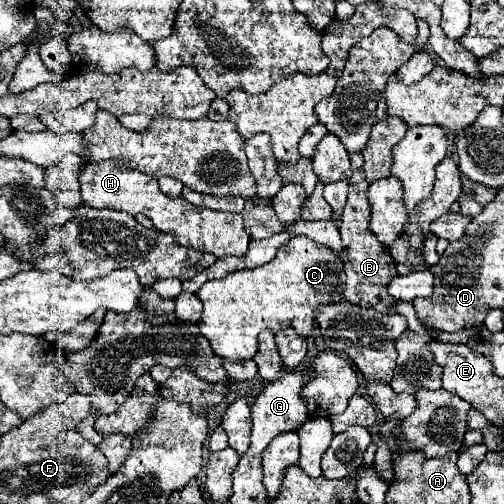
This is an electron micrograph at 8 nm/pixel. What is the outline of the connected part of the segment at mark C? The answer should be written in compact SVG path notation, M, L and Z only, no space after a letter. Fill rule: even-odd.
M291 237L269 263L207 281L197 293L203 303L199 329L209 339L215 355L229 361L253 359L261 329L277 333L279 329L293 327L299 335L307 337L313 329L317 307L339 303L343 289L343 261L329 247L319 247L319 243L307 237Z

